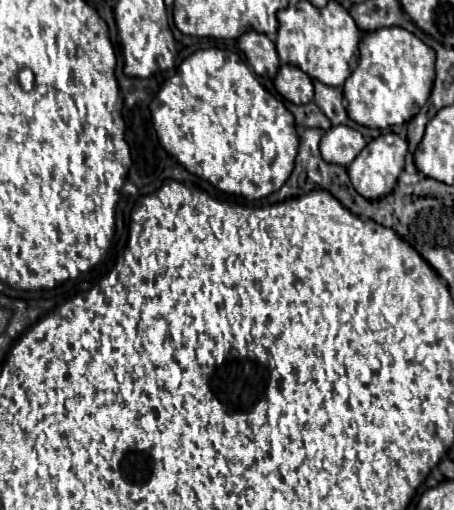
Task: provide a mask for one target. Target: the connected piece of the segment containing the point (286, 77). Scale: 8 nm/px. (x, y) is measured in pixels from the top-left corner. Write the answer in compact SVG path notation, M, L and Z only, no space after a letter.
M283 65L275 77L275 89L279 95L295 105L309 103L313 99L313 81L297 67Z

